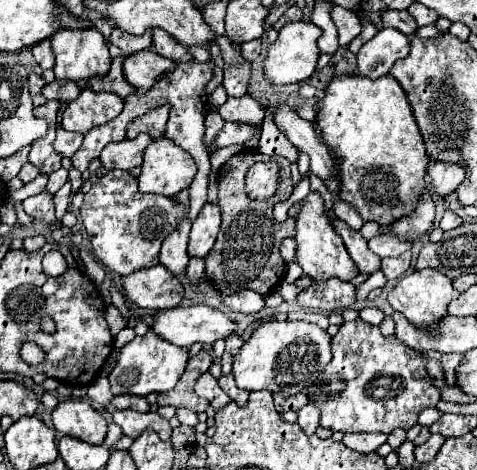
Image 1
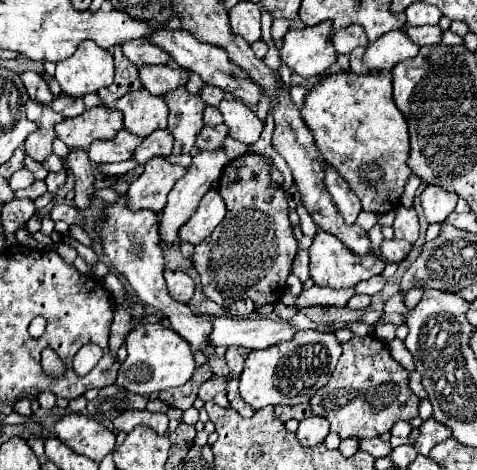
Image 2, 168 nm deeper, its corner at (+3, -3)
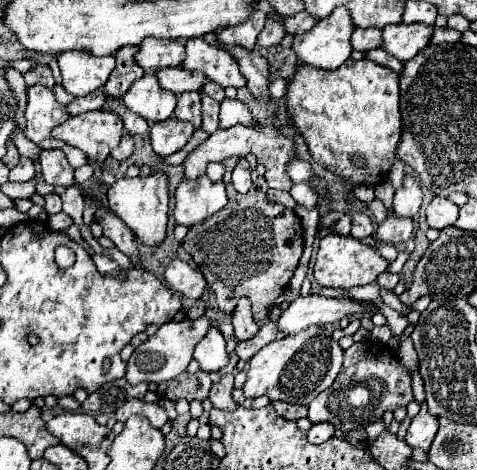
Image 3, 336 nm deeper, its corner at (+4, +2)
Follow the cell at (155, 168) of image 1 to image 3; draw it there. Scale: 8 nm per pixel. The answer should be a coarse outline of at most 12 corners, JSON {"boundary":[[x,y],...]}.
{"boundary":[[165,172],[121,178],[109,208],[155,246],[165,238]]}

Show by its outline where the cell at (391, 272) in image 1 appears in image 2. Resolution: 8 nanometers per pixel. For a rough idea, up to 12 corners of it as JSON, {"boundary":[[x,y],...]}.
{"boundary":[[384,239],[380,253],[388,263],[402,263],[412,245]]}

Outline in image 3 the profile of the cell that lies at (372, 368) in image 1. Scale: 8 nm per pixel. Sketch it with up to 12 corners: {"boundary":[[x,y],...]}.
{"boundary":[[355,342],[309,404],[349,432],[407,406],[411,378],[383,342]]}

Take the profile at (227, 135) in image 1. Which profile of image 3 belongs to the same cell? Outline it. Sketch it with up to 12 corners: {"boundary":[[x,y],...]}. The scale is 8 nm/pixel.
{"boundary":[[183,92],[175,108],[177,120],[201,130],[201,94]]}

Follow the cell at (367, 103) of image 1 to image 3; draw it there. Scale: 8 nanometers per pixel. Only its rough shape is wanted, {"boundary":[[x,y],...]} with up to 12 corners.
{"boundary":[[301,66],[287,108],[313,160],[381,186],[401,140],[399,74]]}

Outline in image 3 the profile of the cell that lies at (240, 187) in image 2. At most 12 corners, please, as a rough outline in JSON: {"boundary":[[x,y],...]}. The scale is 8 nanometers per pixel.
{"boundary":[[223,162],[227,206],[189,228],[217,308],[241,296],[253,318],[287,290],[303,254],[293,210],[255,174],[239,194]]}

